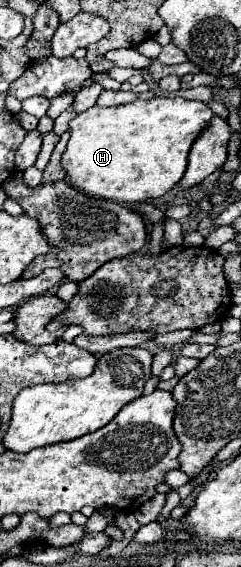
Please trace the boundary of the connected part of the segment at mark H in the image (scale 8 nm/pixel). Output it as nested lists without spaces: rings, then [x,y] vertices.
[[[153,97],[147,101],[135,99],[133,103],[109,109],[95,105],[71,121],[71,139],[61,159],[67,169],[67,181],[87,195],[111,199],[117,203],[137,203],[163,197],[183,177],[189,149],[213,117],[215,115],[207,103],[183,97]]]

